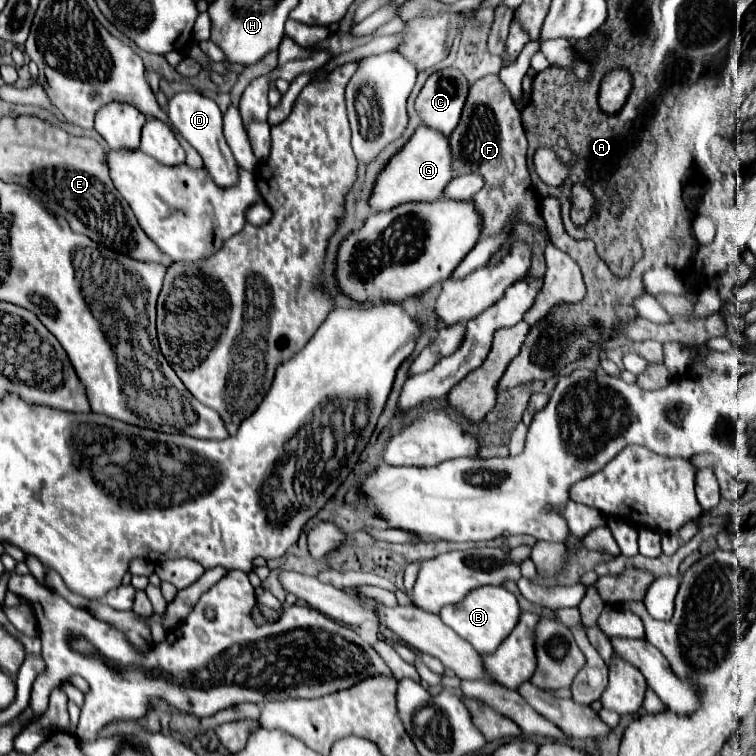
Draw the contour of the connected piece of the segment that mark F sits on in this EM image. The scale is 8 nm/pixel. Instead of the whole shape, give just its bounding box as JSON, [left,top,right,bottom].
[451,74,545,234]

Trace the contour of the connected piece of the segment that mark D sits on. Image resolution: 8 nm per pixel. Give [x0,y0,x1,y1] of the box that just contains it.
[167,92,239,188]

